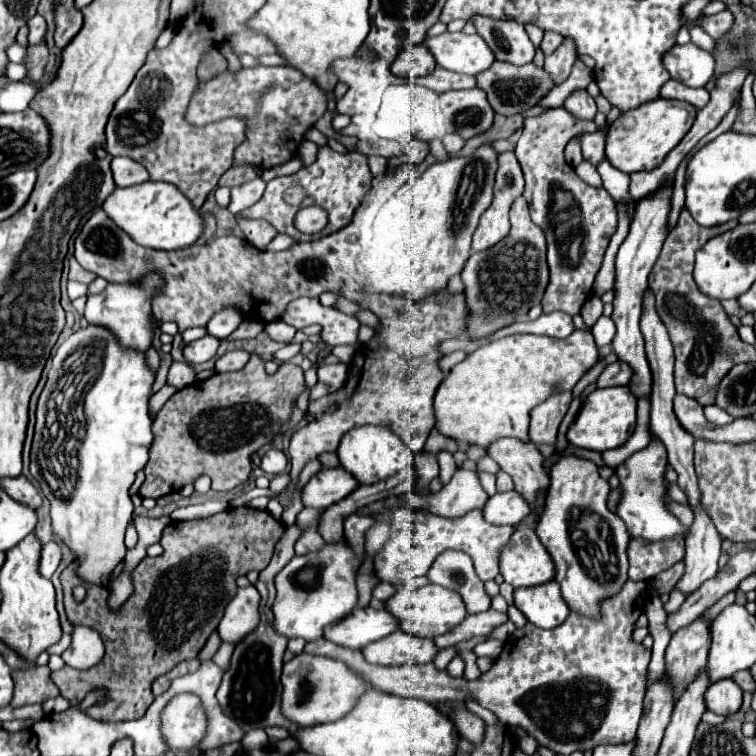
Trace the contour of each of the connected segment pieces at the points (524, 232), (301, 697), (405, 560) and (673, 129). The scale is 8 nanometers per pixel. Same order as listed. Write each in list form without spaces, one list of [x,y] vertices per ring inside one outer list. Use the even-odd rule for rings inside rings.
[[[516,198],[510,208],[510,232],[496,246],[476,252],[468,258],[462,270],[464,294],[470,308],[468,332],[470,338],[488,336],[518,318],[522,318],[534,304],[544,296],[548,284],[548,266],[546,266],[546,240],[544,232],[532,222],[528,212],[528,202]]]
[[[298,654],[282,668],[282,708],[284,716],[300,726],[314,726],[324,722],[334,722],[346,716],[356,700],[370,690],[370,686],[344,662],[324,658],[324,656],[310,656]]]
[[[392,508],[392,510],[386,510],[384,514],[378,514],[378,516],[352,514],[352,516],[346,518],[344,534],[346,534],[346,538],[350,538],[352,548],[356,552],[364,552],[364,534],[378,520],[398,522],[398,530],[396,530],[394,538],[388,540],[384,544],[384,548],[374,556],[376,576],[382,582],[390,582],[390,584],[396,584],[396,586],[406,584],[406,582],[410,582],[418,576],[426,576],[430,566],[434,564],[436,556],[442,554],[444,550],[466,552],[474,562],[478,578],[482,582],[494,580],[496,574],[498,574],[500,550],[508,542],[510,534],[514,532],[514,528],[510,528],[510,526],[486,524],[480,510],[472,510],[472,512],[468,512],[466,516],[460,516],[460,518],[440,518],[440,516],[432,516],[428,512],[412,512],[412,510],[406,510],[406,508]]]
[[[656,98],[632,112],[622,112],[614,120],[606,134],[606,160],[620,172],[632,174],[640,170],[652,170],[662,164],[666,154],[686,136],[694,124],[696,108],[682,100]]]

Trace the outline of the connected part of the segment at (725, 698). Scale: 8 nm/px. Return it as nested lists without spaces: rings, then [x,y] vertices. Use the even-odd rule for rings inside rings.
[[[732,678],[716,680],[708,686],[708,690],[704,694],[704,700],[706,700],[706,708],[712,710],[714,714],[730,716],[742,704],[742,690]]]

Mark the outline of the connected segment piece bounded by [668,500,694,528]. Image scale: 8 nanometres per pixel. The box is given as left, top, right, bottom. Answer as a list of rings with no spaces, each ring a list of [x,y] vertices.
[[[668,500],[668,508],[670,508],[670,512],[680,520],[680,524],[684,524],[686,528],[692,524],[692,520],[694,520],[694,516],[692,516],[692,510],[688,508],[688,506],[684,506],[684,504],[678,504],[678,502],[672,502],[672,500]]]

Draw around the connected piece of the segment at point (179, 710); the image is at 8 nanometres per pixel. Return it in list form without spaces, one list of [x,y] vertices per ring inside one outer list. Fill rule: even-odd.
[[[194,694],[176,696],[162,714],[162,732],[170,748],[194,750],[206,730],[206,716],[200,698]]]

